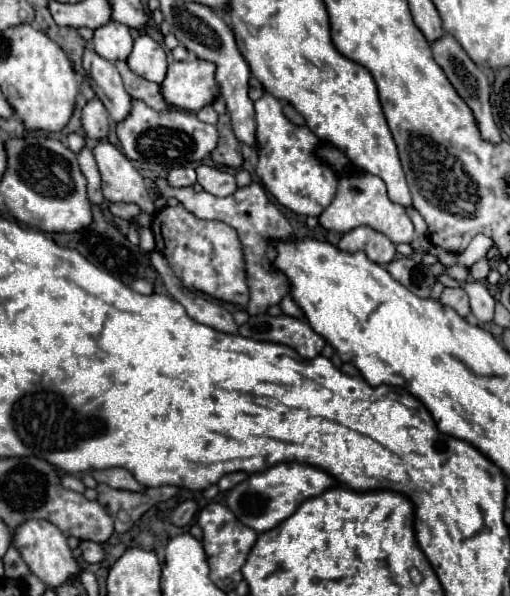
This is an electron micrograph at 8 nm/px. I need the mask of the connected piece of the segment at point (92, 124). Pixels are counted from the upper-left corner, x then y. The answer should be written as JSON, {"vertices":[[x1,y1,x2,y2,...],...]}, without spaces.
{"vertices":[[91,99,83,107,83,129,91,139,107,139,109,133,109,113,99,99]]}

